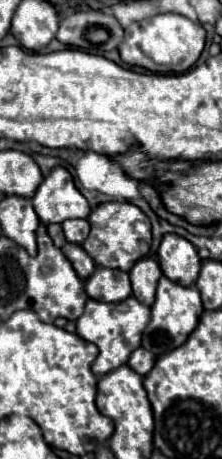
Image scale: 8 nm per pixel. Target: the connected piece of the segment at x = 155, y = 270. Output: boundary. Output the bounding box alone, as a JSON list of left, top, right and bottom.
[129,259,161,305]

